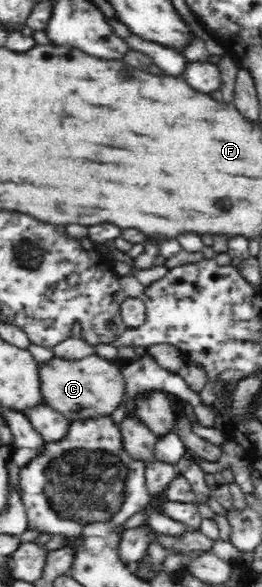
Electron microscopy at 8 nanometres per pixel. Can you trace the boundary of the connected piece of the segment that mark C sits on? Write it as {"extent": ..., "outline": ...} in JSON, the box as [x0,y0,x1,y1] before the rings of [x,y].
{"extent":[37,355,126,421],"outline":[[[53,355],[47,361],[38,363],[37,376],[39,376],[39,392],[42,399],[67,421],[113,413],[120,405],[123,391],[126,389],[119,367],[99,355],[85,355],[81,359]]]}

